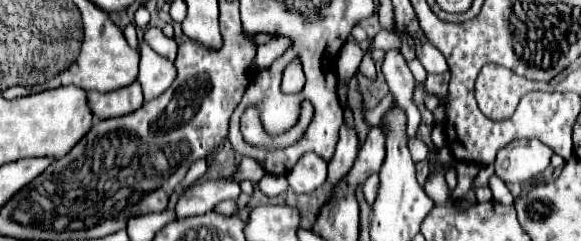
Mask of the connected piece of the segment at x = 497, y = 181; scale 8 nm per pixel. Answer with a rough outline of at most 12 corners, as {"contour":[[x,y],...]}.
{"contour":[[495,174],[489,178],[493,200],[512,205],[514,197]]}

